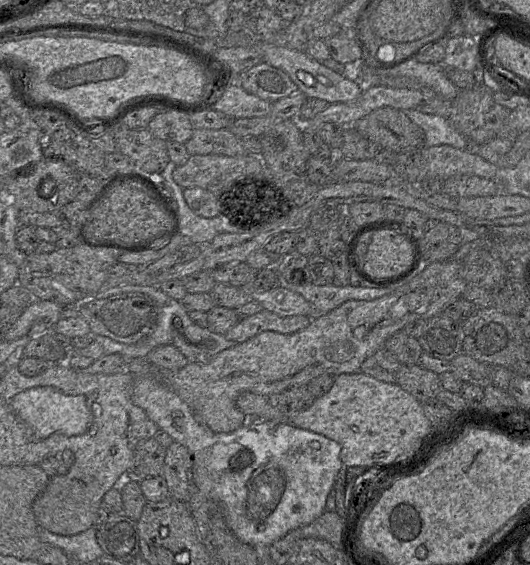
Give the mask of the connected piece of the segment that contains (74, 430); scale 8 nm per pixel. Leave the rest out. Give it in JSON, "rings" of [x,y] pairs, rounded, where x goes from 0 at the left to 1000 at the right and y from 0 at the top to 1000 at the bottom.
{"rings":[[[96,683],[60,685],[26,699],[21,708],[25,727],[77,779],[102,770],[142,772],[158,768],[174,749],[174,733],[157,699],[125,699]]]}

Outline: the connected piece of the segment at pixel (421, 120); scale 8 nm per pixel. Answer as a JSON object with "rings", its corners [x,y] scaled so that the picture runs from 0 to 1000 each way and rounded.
{"rings":[[[779,193],[753,195],[760,195],[764,204],[800,232],[802,260],[823,257],[849,257],[866,264],[887,260],[885,248],[864,234],[842,207]]]}

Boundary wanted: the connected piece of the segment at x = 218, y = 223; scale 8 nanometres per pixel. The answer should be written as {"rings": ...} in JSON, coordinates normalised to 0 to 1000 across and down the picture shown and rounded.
{"rings":[[[321,283],[309,303],[296,313],[304,320],[311,320],[323,335],[325,349],[334,363],[340,414],[357,428],[385,434],[396,430],[415,412],[457,411],[457,407],[442,400],[421,382],[419,377],[400,386],[387,386],[366,377],[351,359],[345,345],[347,335],[326,317],[325,306],[332,294]]]}

